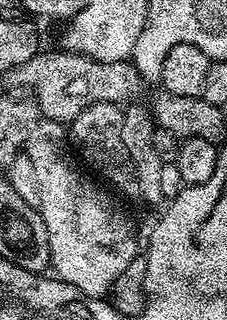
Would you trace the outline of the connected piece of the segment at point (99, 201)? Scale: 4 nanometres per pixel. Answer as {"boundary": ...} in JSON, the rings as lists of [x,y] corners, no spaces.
{"boundary":[[[39,119],[26,143],[24,155],[32,158],[36,179],[40,181],[38,211],[48,230],[53,275],[74,284],[88,296],[105,297],[113,289],[116,278],[120,278],[120,274],[124,274],[131,262],[140,256],[138,236],[125,210],[101,188],[103,185],[97,179],[89,180],[81,172],[83,169],[70,161],[72,152],[68,147],[67,125]]]}

